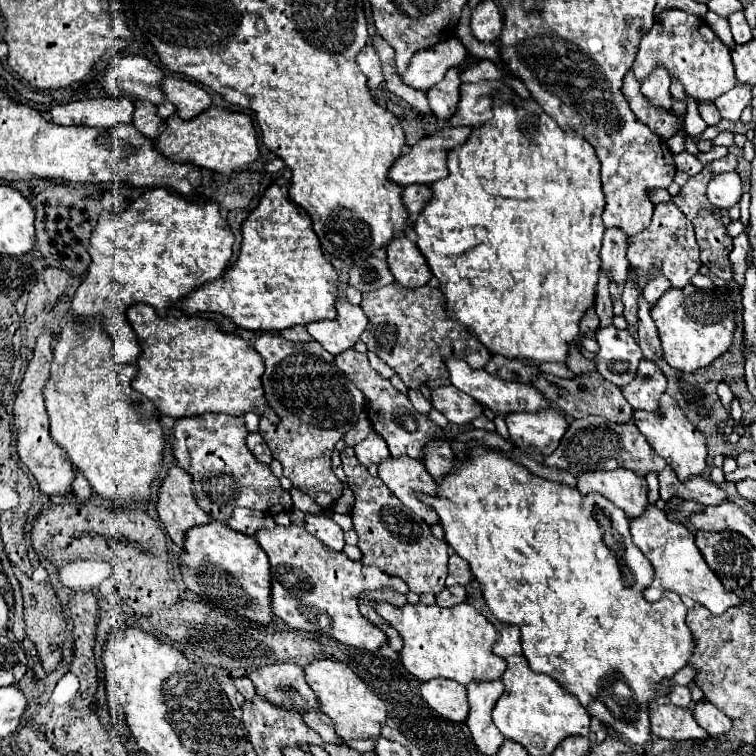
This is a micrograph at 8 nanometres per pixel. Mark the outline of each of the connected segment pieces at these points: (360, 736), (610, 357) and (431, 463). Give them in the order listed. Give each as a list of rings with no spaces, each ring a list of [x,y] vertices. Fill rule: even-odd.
[[[316,660],[308,664],[306,668],[306,682],[310,688],[314,688],[320,710],[330,716],[336,724],[336,732],[344,740],[366,740],[366,738],[378,738],[382,726],[386,724],[386,704],[364,684],[360,676],[352,672],[352,668],[344,662],[336,660]]]
[[[614,326],[600,328],[596,332],[600,350],[596,354],[598,372],[618,388],[634,380],[638,372],[638,362],[642,360],[642,350],[628,330],[618,330]]]
[[[432,440],[426,444],[424,466],[434,476],[434,480],[442,480],[442,476],[450,474],[454,470],[454,464],[456,464],[456,456],[448,442]]]

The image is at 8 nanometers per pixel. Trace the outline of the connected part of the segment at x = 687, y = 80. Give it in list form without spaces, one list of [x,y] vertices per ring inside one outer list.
[[[662,10],[660,20],[642,34],[634,60],[634,76],[642,82],[654,68],[666,68],[670,78],[680,80],[686,94],[698,104],[714,102],[722,92],[736,86],[730,48],[712,32],[704,18],[692,16],[684,10]]]

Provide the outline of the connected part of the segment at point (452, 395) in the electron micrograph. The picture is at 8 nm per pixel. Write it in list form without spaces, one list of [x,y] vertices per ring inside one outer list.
[[[438,386],[432,390],[432,404],[454,424],[470,424],[482,414],[482,406],[454,386]]]

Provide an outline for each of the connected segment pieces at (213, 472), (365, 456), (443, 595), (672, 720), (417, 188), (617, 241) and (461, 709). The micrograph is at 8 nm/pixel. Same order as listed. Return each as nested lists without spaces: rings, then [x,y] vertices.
[[[226,414],[180,418],[176,420],[172,434],[174,458],[192,476],[198,506],[208,512],[210,518],[226,522],[236,506],[246,506],[270,516],[292,510],[294,502],[290,494],[280,486],[278,478],[270,472],[266,464],[260,464],[248,452],[248,428],[244,424],[244,418]]]
[[[374,430],[368,434],[366,440],[362,440],[360,444],[356,444],[354,450],[356,450],[358,460],[360,460],[364,466],[380,464],[382,460],[390,458],[390,450],[386,448],[386,442],[384,442],[382,436],[378,436]]]
[[[448,586],[436,596],[436,604],[438,606],[454,606],[454,604],[464,602],[466,596],[468,596],[468,592],[464,586]]]
[[[670,702],[650,704],[650,726],[652,734],[666,740],[690,740],[708,736],[708,732],[696,724],[692,710],[678,708]]]
[[[412,184],[412,186],[406,186],[402,196],[408,212],[422,212],[432,198],[432,188],[430,184]]]
[[[608,228],[604,232],[604,240],[602,240],[602,250],[600,250],[600,258],[602,258],[602,270],[610,276],[610,280],[614,284],[624,284],[626,276],[628,276],[628,258],[626,258],[626,248],[628,248],[628,236],[624,236],[624,232],[620,232],[618,228]]]
[[[436,678],[428,680],[420,686],[422,698],[428,702],[432,710],[452,722],[464,722],[468,716],[468,696],[466,688],[454,680]]]

